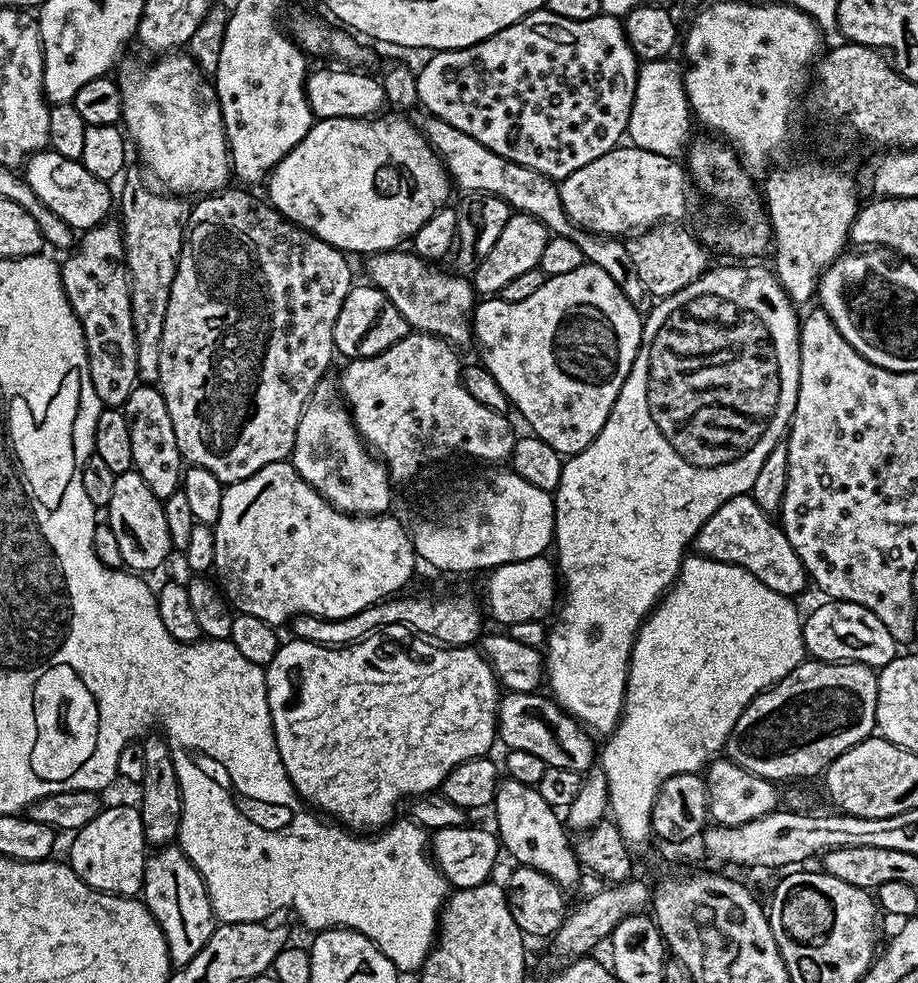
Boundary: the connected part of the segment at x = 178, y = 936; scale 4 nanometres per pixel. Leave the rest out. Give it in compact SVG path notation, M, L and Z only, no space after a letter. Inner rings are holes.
M179 846L157 848L145 859L142 899L166 938L168 959L173 965L190 962L206 946L214 927L212 903L204 880Z

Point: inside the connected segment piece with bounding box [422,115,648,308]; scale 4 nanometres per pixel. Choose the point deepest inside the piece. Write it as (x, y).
(470, 166)

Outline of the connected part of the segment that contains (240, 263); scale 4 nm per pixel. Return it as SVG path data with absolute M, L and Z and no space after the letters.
M240 186L235 187L205 195L191 205L184 249L179 262L176 263L176 277L170 290L170 302L166 306L166 326L162 326L162 350L158 354L158 387L162 398L166 398L170 422L174 422L174 438L178 438L181 457L189 465L210 470L210 474L214 474L214 478L218 478L225 486L250 478L255 472L262 470L262 466L270 466L291 457L298 422L304 408L312 397L316 383L325 379L327 372L324 371L332 364L334 322L338 322L338 310L342 310L342 302L346 302L346 294L354 286L352 268L348 265L349 257L345 253L322 242L322 238L305 228L299 228L289 222L267 199L260 197L259 200L248 193L251 191Z

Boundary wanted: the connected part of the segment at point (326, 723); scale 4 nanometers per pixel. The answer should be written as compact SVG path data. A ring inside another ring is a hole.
M373 634L360 640L357 644L329 646L315 644L309 640L288 638L281 643L278 654L264 668L264 681L268 691L270 718L274 726L274 738L278 746L278 754L282 758L282 766L286 766L286 774L305 804L317 813L331 818L335 823L357 833L368 834L373 830L383 830L393 823L392 807L399 800L425 796L428 792L437 791L443 785L446 774L467 760L491 753L492 743L498 740L496 730L496 711L500 705L502 689L497 681L496 672L488 664L483 651L475 647L445 648L424 638L412 638L409 644L399 644L396 640L383 640L383 635Z

